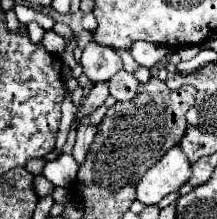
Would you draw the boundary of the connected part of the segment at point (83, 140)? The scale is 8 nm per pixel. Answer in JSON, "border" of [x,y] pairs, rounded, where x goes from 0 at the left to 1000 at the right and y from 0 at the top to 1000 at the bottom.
{"border":[[[369,571],[359,580],[359,626],[350,626],[350,662],[341,662],[341,689],[332,689],[332,717],[350,726],[359,753],[387,744],[396,726],[396,699],[406,699],[406,671],[424,662],[424,635],[433,635],[433,607],[442,607],[442,580],[424,571]]]}

